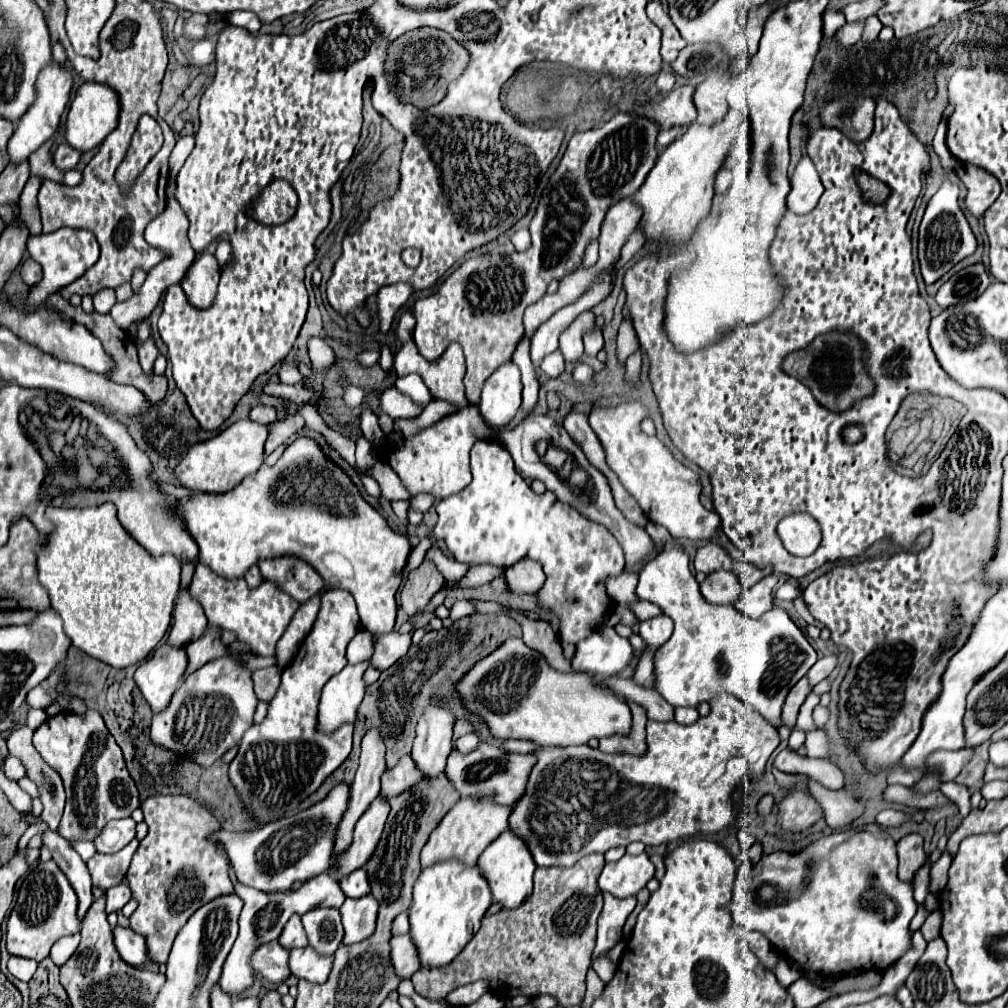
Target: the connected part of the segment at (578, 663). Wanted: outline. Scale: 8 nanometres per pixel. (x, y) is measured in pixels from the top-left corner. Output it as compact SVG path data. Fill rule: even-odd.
M603 626L587 640L577 644L573 668L577 672L591 672L599 678L609 678L625 670L635 656L629 638L621 638L615 628Z

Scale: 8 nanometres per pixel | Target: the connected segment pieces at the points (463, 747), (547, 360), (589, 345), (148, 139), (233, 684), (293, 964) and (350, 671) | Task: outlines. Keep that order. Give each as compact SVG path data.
M465 734L465 736L461 736L461 738L457 740L457 750L463 752L463 754L473 752L477 746L479 746L479 738L477 738L475 734Z
M555 350L553 354L545 356L541 362L541 370L549 376L549 378L559 378L559 374L565 370L565 358L561 356L559 350Z
M595 328L593 332L585 334L583 342L585 342L585 354L587 354L587 356L597 356L597 352L603 348L603 336L601 336L601 330Z
M143 114L139 118L137 130L127 148L127 154L115 174L123 192L129 192L133 188L135 180L139 178L139 172L143 172L143 168L149 164L149 160L159 152L161 144L163 144L161 126L157 124L157 120Z
M231 656L211 660L195 674L187 676L181 688L173 694L171 704L153 716L151 740L201 768L209 768L227 750L237 746L243 734L253 726L257 702L251 674L245 668Z
M311 946L289 950L289 970L297 978L321 984L331 972L333 956L321 956Z
M367 662L345 666L343 672L335 674L323 688L319 716L317 716L317 730L331 734L343 724L353 724L357 716L357 708L365 696L365 682L363 672Z

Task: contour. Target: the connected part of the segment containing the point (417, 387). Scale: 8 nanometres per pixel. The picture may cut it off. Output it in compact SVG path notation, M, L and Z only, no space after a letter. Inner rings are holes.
M415 374L397 378L397 390L403 392L405 396L409 396L415 404L419 404L419 406L423 406L423 408L433 400L433 396L431 396L429 388L425 386L423 378L419 378L419 376L415 376Z

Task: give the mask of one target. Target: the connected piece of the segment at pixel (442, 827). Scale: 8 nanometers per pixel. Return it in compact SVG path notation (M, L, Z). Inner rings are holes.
M461 798L449 814L439 822L439 826L431 832L423 852L421 852L421 868L437 864L439 860L459 860L467 866L475 866L479 854L501 834L509 828L509 806L499 806L489 800L475 800L475 798Z

